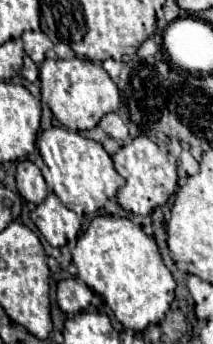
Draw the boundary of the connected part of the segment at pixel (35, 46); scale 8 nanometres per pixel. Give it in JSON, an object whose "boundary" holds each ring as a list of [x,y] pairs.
{"boundary":[[[26,31],[22,35],[24,51],[34,63],[42,63],[44,59],[56,59],[52,41],[42,31]]]}

